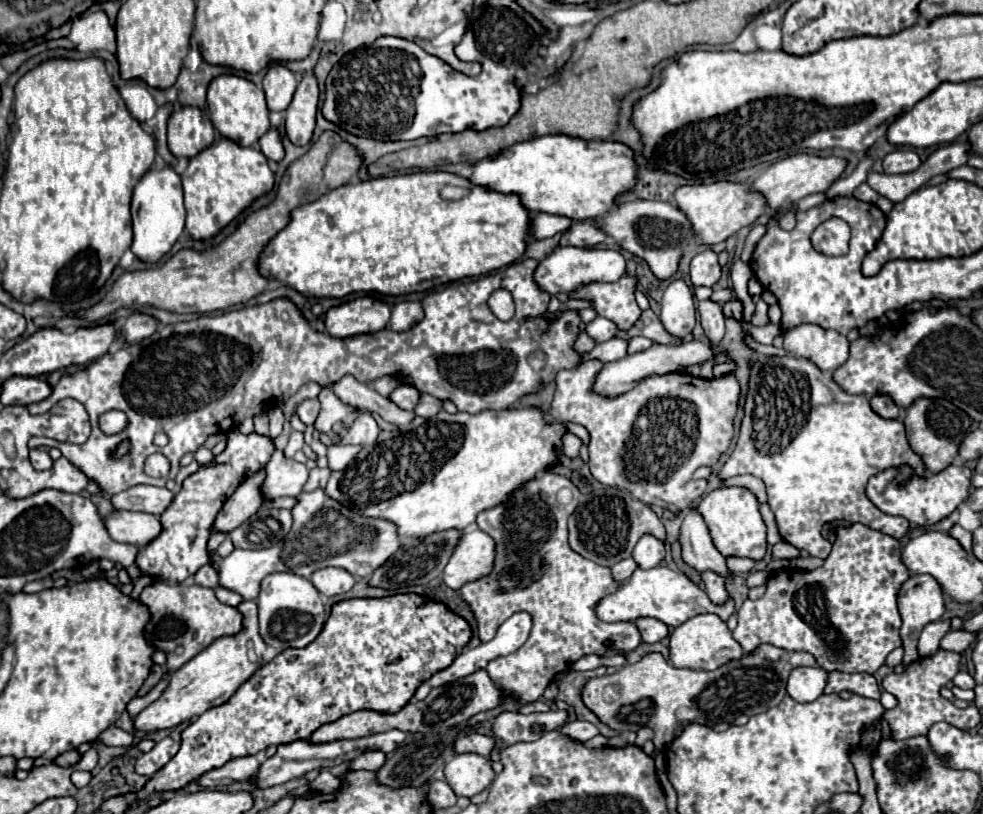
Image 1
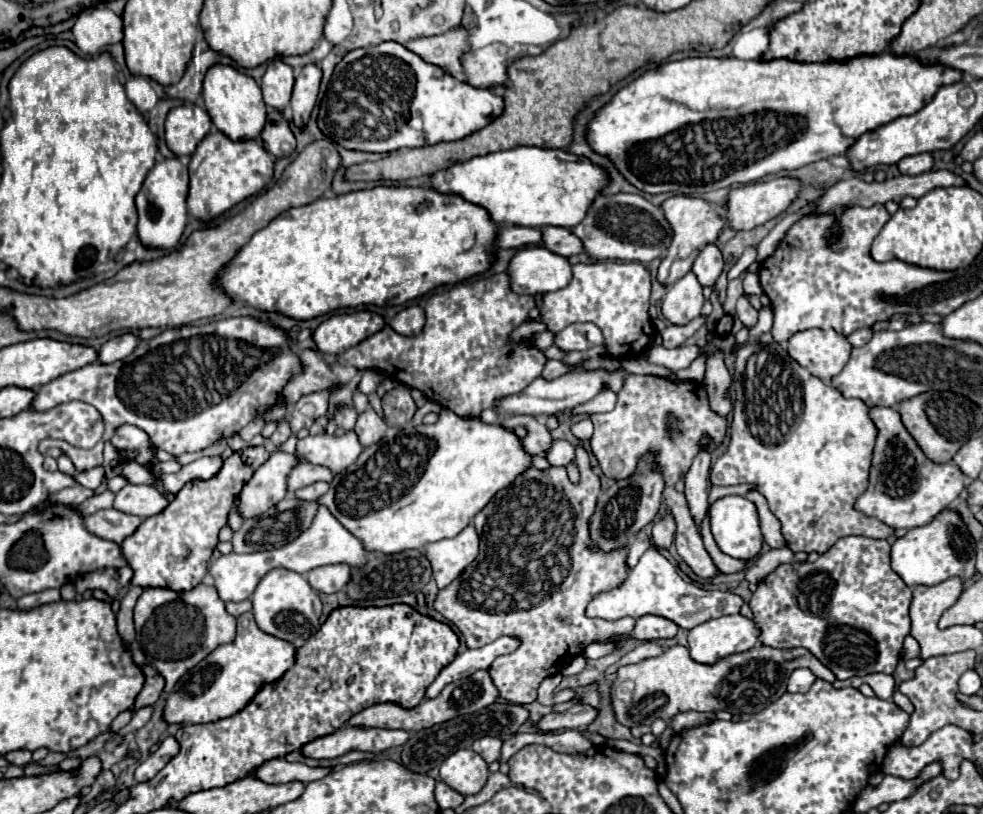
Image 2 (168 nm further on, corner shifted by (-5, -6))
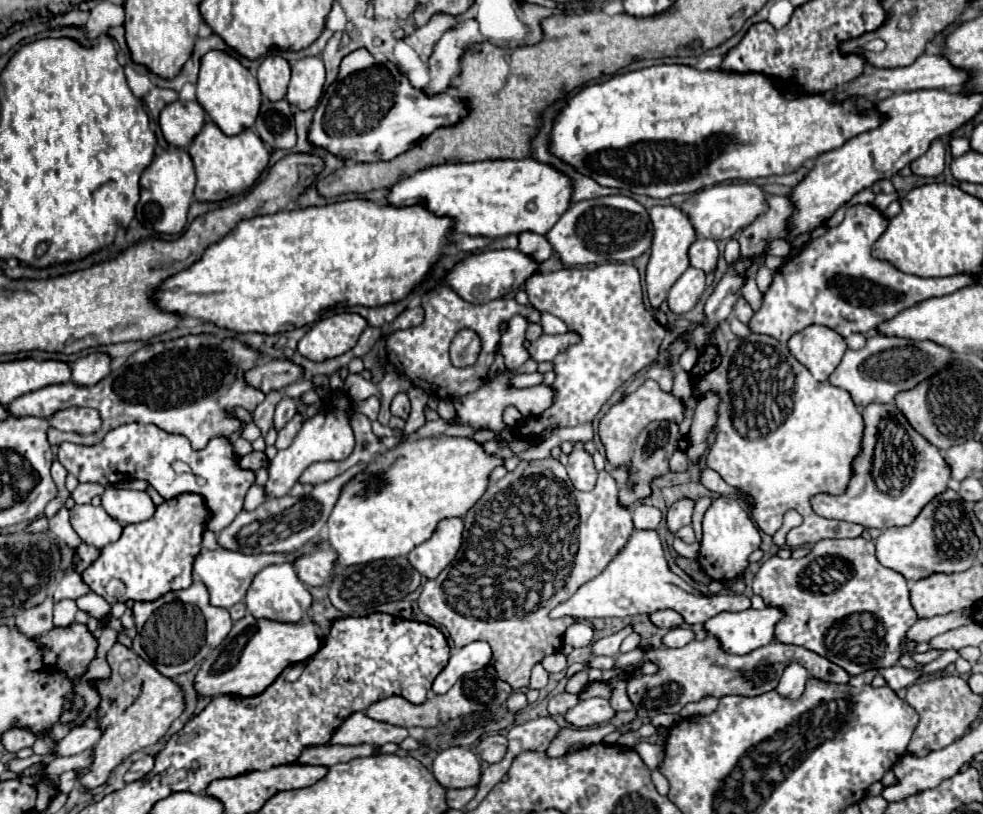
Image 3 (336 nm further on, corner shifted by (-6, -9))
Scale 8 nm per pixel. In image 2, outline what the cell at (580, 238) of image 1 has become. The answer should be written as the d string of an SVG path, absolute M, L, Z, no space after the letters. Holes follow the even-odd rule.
M544 226L542 228L542 238L544 238L544 246L556 254L562 256L574 256L574 254L582 254L584 252L584 244L582 240L572 234L570 228L562 228L562 226Z

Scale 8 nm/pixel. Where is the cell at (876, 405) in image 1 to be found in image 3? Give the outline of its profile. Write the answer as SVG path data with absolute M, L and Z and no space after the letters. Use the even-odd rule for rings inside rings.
M895 403L867 405L861 415L865 421L861 453L853 459L853 473L845 493L817 493L811 497L811 507L821 517L857 523L867 529L909 525L935 495L947 489L951 469L941 451L929 445L929 441L909 425Z

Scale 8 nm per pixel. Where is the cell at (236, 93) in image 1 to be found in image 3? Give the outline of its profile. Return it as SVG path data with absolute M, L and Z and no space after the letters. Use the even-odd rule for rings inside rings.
M209 51L201 57L201 69L197 79L197 101L209 113L209 117L217 121L219 129L225 135L237 135L253 127L261 107L261 91L257 79L235 57L227 55L225 51Z

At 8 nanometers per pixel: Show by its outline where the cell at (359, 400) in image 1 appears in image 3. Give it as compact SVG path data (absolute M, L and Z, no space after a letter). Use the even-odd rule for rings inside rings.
M277 359L257 363L253 369L245 373L245 383L263 393L269 393L269 391L281 391L289 383L301 379L301 375L303 375L301 367L297 367L287 359Z

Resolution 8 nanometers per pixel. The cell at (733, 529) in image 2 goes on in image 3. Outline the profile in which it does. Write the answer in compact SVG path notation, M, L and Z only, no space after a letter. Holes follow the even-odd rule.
M723 495L717 497L703 517L703 535L697 561L701 569L715 581L729 581L741 577L749 565L749 555L761 545L761 535L751 519L745 503L739 497Z

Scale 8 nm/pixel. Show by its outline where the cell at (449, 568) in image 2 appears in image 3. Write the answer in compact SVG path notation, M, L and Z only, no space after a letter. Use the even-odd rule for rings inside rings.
M449 517L437 523L433 537L423 541L409 553L409 563L427 579L435 579L455 557L461 545L463 521Z

